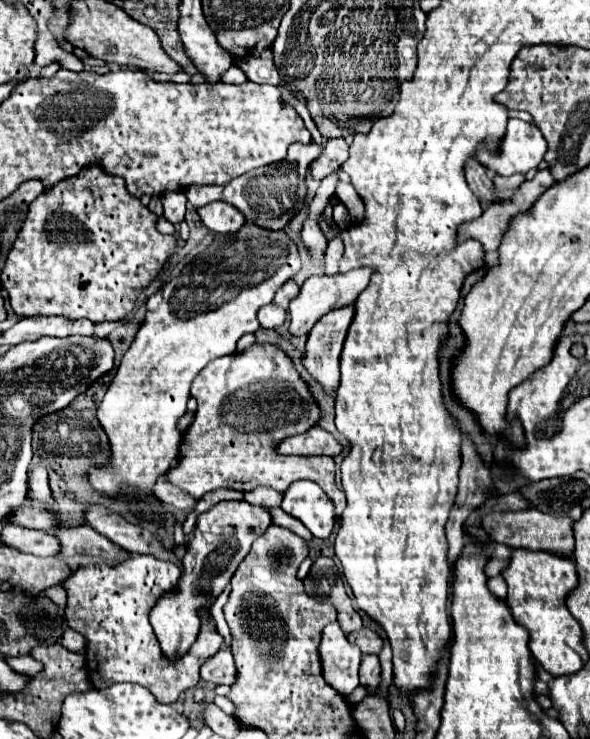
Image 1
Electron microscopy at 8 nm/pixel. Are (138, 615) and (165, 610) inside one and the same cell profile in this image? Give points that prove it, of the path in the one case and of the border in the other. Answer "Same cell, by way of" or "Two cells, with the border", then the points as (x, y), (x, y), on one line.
Two cells, with the border (182, 575), (176, 591), (165, 594), (156, 603), (149, 616), (150, 623), (154, 628), (154, 633), (163, 651)

